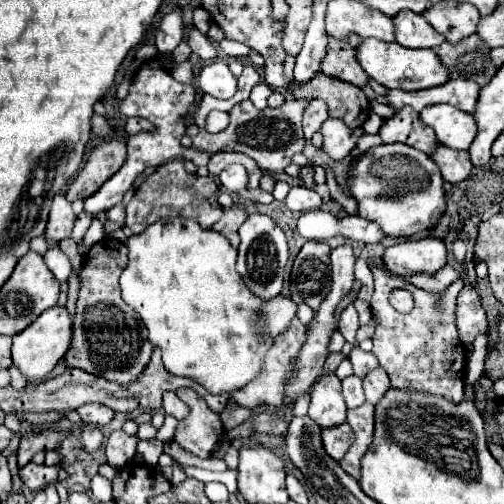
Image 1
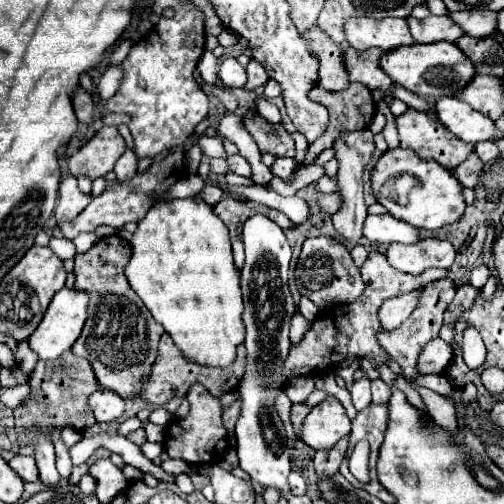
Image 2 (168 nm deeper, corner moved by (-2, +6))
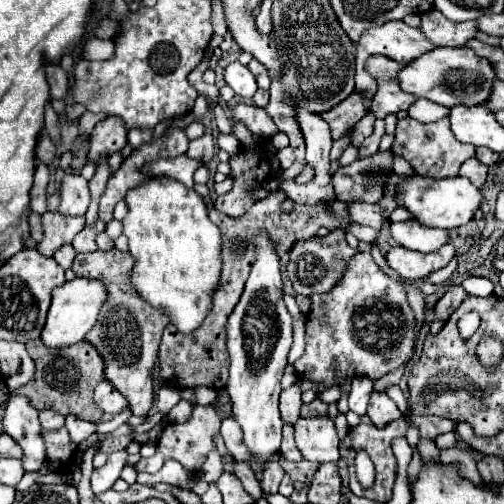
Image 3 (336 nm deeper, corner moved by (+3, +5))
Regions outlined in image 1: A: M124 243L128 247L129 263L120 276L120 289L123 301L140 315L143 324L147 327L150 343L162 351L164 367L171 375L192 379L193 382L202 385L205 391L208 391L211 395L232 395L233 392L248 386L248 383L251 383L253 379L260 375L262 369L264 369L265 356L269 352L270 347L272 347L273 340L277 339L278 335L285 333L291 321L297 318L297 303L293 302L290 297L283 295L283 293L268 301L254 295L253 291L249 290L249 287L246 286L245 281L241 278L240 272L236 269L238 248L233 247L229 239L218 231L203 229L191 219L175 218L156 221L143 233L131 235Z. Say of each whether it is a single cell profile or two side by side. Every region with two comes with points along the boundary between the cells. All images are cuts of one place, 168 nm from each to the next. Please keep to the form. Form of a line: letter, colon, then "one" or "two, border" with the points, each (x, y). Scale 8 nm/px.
A: one

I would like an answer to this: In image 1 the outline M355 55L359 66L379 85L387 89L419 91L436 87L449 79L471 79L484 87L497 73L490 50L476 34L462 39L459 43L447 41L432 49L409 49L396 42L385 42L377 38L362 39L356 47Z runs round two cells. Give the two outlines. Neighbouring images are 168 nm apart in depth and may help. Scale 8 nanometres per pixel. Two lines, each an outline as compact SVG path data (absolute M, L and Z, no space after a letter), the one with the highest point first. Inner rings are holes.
M476 34L459 43L445 41L433 51L448 69L449 79L471 79L484 87L497 73L498 67L493 65L489 47Z
M377 38L362 39L356 47L355 55L359 66L379 85L387 89L419 91L436 87L449 80L448 69L442 66L432 49L409 49L396 42L385 42Z

